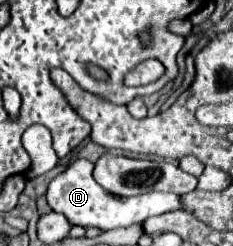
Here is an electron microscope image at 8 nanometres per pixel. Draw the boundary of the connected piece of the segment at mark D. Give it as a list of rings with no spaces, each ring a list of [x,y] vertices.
[[[76,160],[72,166],[68,166],[62,174],[58,174],[46,190],[46,200],[50,208],[58,214],[64,214],[70,224],[76,226],[94,226],[100,230],[112,230],[120,226],[132,226],[142,224],[150,216],[158,216],[170,210],[180,210],[180,196],[170,192],[148,192],[138,194],[132,198],[120,198],[110,192],[106,192],[92,176],[92,162],[88,160]]]

